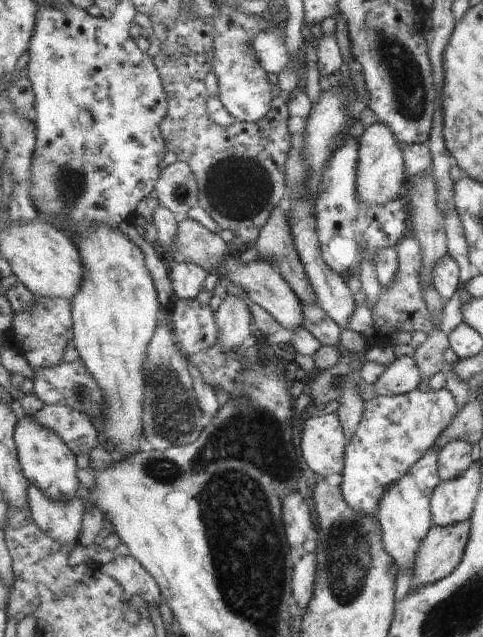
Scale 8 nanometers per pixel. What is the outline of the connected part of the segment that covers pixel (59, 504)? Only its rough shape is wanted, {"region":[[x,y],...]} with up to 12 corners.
{"region":[[28,483],[38,527],[60,543],[79,543],[83,495],[54,501]]}

